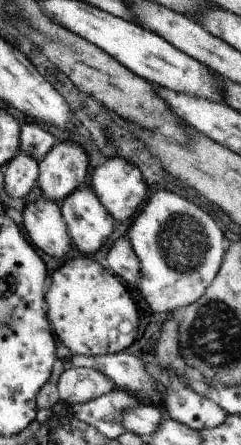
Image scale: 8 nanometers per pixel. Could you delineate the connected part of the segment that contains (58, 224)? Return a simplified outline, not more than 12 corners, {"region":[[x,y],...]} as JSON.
{"region":[[44,196],[22,210],[33,245],[64,258],[71,240],[60,207]]}

